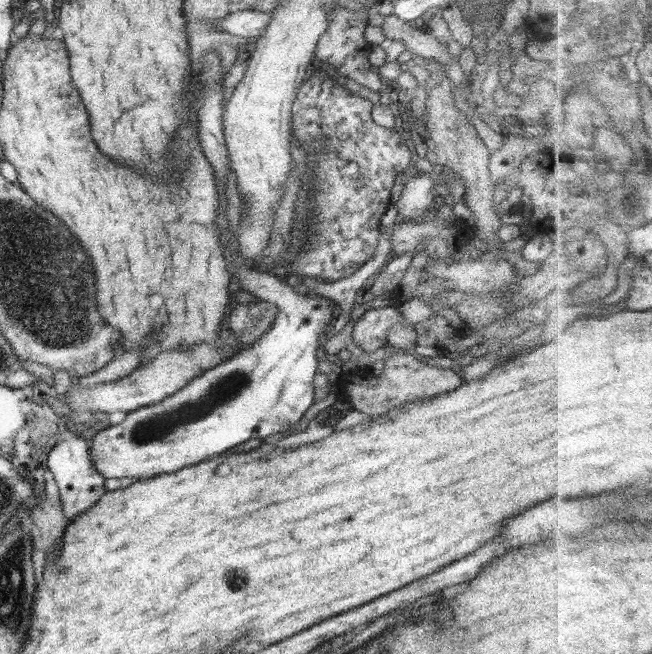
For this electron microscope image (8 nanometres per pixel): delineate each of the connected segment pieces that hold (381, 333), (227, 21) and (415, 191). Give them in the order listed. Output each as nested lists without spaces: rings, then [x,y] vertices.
[[[398,306],[368,309],[354,324],[352,338],[355,344],[367,353],[376,352],[387,343],[387,334],[398,323],[404,323]]]
[[[233,9],[225,17],[215,22],[219,30],[246,38],[261,36],[272,20],[273,12],[260,12],[254,9]]]
[[[424,174],[402,182],[404,188],[400,192],[400,200],[395,203],[399,217],[401,220],[421,220],[434,203],[433,192],[438,188],[440,182],[436,182]]]

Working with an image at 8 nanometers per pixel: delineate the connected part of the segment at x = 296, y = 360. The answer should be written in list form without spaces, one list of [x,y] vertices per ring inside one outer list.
[[[208,51],[202,59],[203,71],[201,81],[203,86],[203,101],[197,114],[198,140],[204,158],[210,163],[216,179],[216,187],[220,194],[220,208],[218,218],[215,219],[220,230],[223,254],[226,259],[226,268],[238,278],[239,288],[250,292],[254,297],[268,303],[273,303],[278,309],[278,320],[272,323],[271,329],[255,342],[251,347],[236,352],[230,360],[204,371],[194,377],[186,386],[178,392],[162,399],[154,405],[142,407],[135,411],[129,411],[126,418],[117,425],[98,431],[92,437],[89,447],[90,459],[93,467],[105,479],[140,478],[141,480],[160,474],[170,474],[182,470],[188,466],[207,461],[218,455],[226,454],[230,448],[235,448],[247,440],[266,438],[270,434],[282,432],[290,427],[290,424],[299,422],[308,406],[315,402],[315,376],[316,369],[322,360],[322,344],[329,335],[330,326],[334,321],[335,309],[339,307],[332,299],[320,297],[314,293],[298,294],[286,283],[285,277],[276,276],[269,272],[263,272],[249,262],[239,264],[235,254],[230,250],[230,234],[228,234],[228,218],[226,218],[226,175],[228,175],[229,158],[223,131],[223,114],[225,109],[223,68],[216,51]]]

